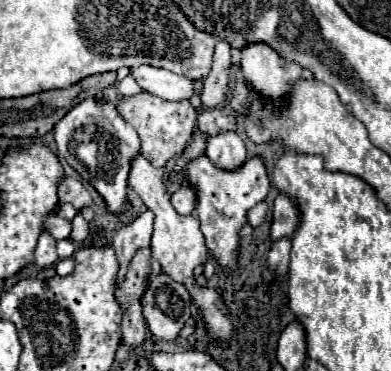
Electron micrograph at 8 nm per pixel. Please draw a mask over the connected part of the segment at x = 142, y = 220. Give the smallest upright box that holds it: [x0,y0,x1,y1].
[110,210,154,278]

